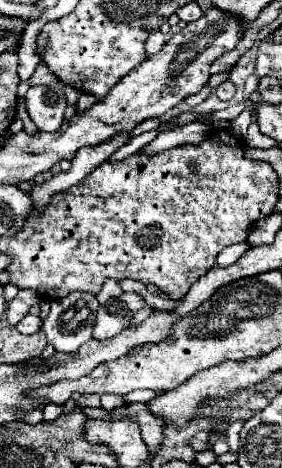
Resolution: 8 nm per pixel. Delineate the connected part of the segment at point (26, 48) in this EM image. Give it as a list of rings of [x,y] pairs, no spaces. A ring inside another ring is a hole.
[[[38,18],[36,22],[28,24],[28,30],[22,36],[20,48],[18,48],[18,74],[22,80],[28,78],[28,74],[32,74],[36,70],[36,66],[40,64],[40,56],[36,56],[36,36],[40,32],[40,28],[44,26],[44,22]]]

